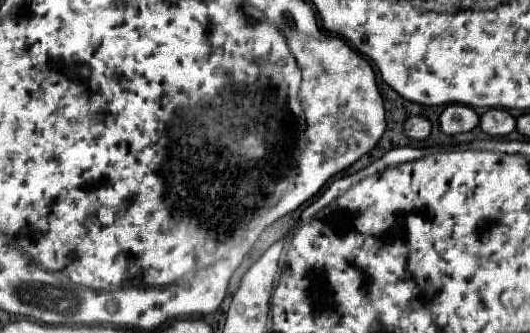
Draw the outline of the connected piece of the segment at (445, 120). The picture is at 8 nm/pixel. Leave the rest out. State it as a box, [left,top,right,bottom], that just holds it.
[439,105,479,135]

